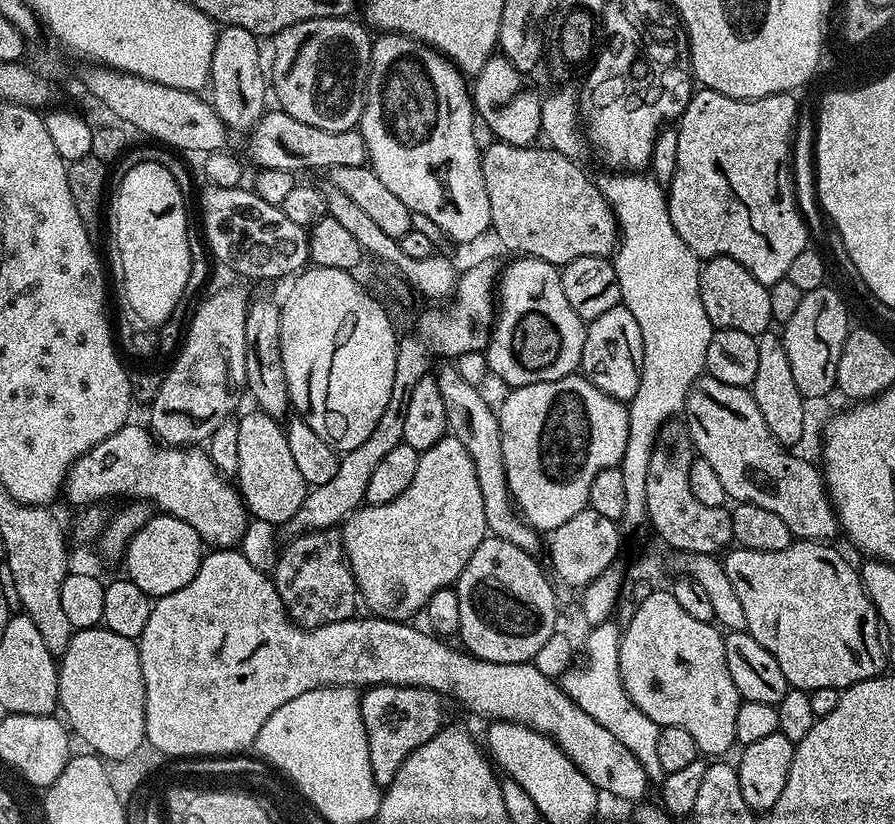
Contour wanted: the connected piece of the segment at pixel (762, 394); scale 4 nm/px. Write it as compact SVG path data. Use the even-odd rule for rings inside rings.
M769 330L759 336L758 371L754 373L754 382L750 391L754 402L758 402L758 410L762 410L762 419L770 428L770 434L785 448L795 449L795 444L804 436L804 404L806 397L798 390L794 382L794 374L790 371L790 360L786 358L786 346L775 331Z

